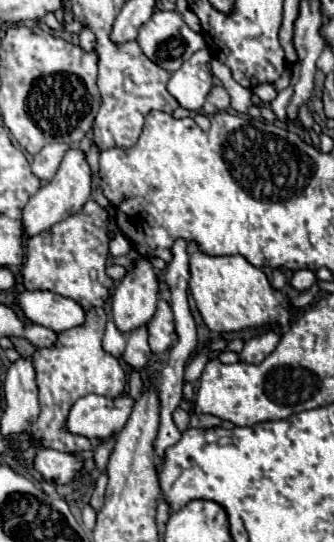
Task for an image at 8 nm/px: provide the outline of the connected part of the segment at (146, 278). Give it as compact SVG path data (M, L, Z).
M139 258L135 268L117 284L113 292L113 322L119 332L145 326L157 304L157 276L147 258Z

